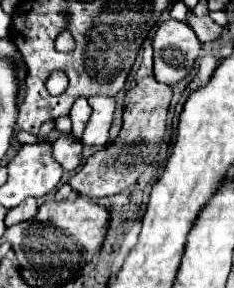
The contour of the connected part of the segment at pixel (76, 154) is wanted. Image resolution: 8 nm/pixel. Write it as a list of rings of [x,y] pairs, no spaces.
[[[61,135],[53,143],[53,157],[65,171],[73,171],[83,163],[83,145],[73,135]]]

